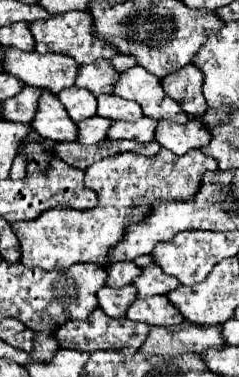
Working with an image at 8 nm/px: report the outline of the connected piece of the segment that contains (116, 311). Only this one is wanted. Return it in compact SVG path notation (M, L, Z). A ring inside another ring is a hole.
M133 285L121 287L121 289L111 289L111 287L103 287L97 293L99 297L99 307L109 315L109 317L125 317L125 311L129 309L129 305L137 299L137 289Z

